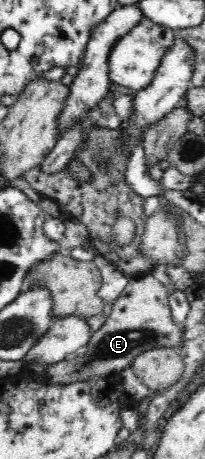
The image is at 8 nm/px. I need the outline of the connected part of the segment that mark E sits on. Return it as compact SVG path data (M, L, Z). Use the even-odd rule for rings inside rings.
M150 273L129 277L129 280L126 288L113 301L113 309L105 323L93 333L88 346L74 354L72 359L64 359L47 366L46 371L50 375L50 380L72 383L90 376L106 378L114 372L129 371L134 359L142 353L154 349L179 350L185 347L185 328L182 324L174 322L164 286Z

